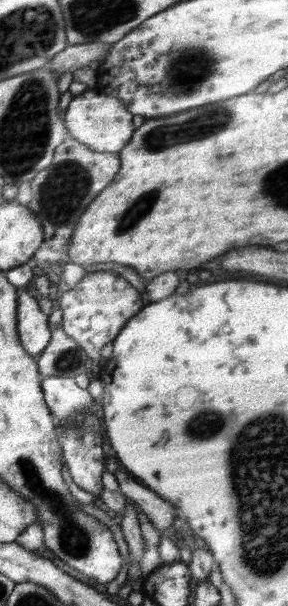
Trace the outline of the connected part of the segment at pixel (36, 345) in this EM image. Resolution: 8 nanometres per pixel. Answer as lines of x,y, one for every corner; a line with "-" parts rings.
23,290
19,294
18,328
18,337
23,337
23,347
28,354
37,357
50,345
52,331
47,327
47,315
39,309
31,292

